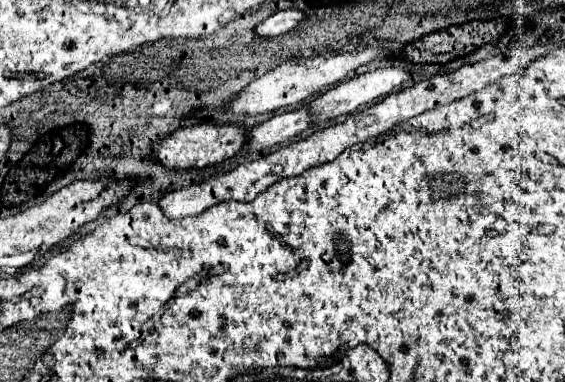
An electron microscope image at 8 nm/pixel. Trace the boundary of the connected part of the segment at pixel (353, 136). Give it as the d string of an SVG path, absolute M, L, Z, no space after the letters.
M549 47L511 49L505 55L495 55L491 59L483 59L483 61L477 61L477 63L467 63L467 65L459 67L457 71L453 71L449 75L435 75L435 77L429 77L425 81L419 81L413 87L407 87L403 91L391 93L383 101L379 101L379 103L375 103L375 105L371 105L371 107L367 107L363 111L351 113L343 123L325 127L325 129L313 133L311 137L307 137L303 141L289 143L289 145L285 145L285 147L281 147L281 149L277 149L277 151L273 151L273 153L269 153L265 157L249 161L247 165L237 165L233 171L215 175L209 181L203 181L203 183L197 183L197 185L191 185L191 187L185 187L185 189L169 191L157 201L159 209L165 211L165 217L183 219L183 217L189 217L189 215L199 215L199 213L207 211L209 207L213 207L217 203L223 203L223 201L229 201L229 199L253 201L261 191L269 189L273 183L285 179L285 177L301 175L303 171L307 171L311 167L317 167L317 165L323 165L327 161L333 161L347 147L363 143L369 137L377 137L377 135L389 131L393 125L397 125L397 123L401 123L405 119L411 119L411 117L415 117L419 113L425 113L425 111L435 109L439 105L457 101L457 99L461 99L461 97L465 97L465 95L469 95L473 91L479 91L485 85L489 85L491 81L499 79L501 75L517 73L519 69L529 65L531 61L539 59L541 55L545 55L547 51L549 51Z

